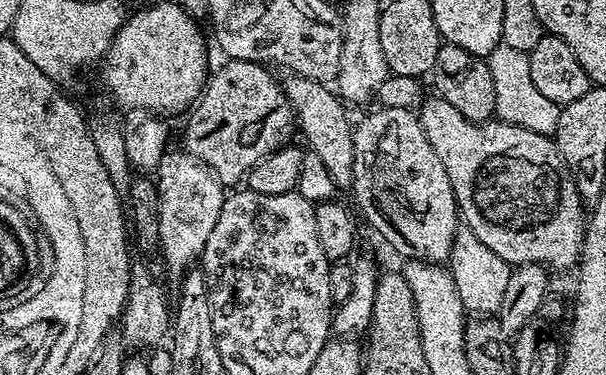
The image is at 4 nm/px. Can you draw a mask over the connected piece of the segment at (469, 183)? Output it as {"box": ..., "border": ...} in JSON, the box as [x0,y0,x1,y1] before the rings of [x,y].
{"box":[417,94,588,269],"border":[[[437,94],[431,96],[431,100],[430,97],[423,99],[417,118],[422,124],[424,138],[428,138],[432,150],[436,150],[436,158],[444,162],[461,219],[470,229],[471,237],[511,266],[541,264],[551,269],[573,269],[579,263],[582,242],[586,239],[588,208],[577,192],[574,177],[566,168],[555,141],[511,124],[473,124],[452,106],[452,102]]]}

